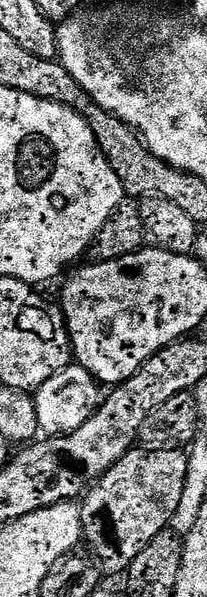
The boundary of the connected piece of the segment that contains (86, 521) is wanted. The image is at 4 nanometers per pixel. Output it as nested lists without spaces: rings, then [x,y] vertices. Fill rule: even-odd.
[[[134,448],[127,451],[123,460],[119,460],[112,466],[105,477],[96,483],[84,495],[81,507],[81,528],[84,541],[88,549],[98,562],[106,575],[121,574],[128,571],[129,566],[155,540],[155,536],[162,534],[170,525],[169,521],[177,514],[177,509],[181,506],[181,501],[185,498],[185,485],[189,482],[189,472],[191,473],[191,458],[185,454],[181,448],[145,448],[140,450]]]

